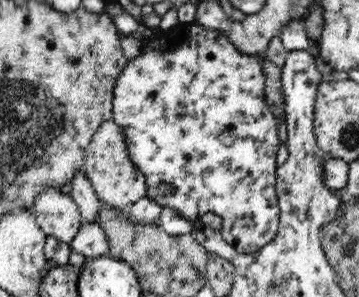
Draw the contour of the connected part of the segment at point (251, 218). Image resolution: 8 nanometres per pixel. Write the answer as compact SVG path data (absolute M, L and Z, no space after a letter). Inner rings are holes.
M179 23L169 30L159 28L158 32L142 39L141 53L128 60L126 67L117 77L113 91L113 119L120 125L122 134L126 136L126 150L130 153L130 161L144 176L147 197L161 207L175 209L182 217L196 221L205 213L215 213L222 218L222 235L228 245L231 245L237 255L252 255L262 249L271 239L274 239L279 226L281 209L278 206L275 172L277 151L281 145L278 137L277 119L265 102L265 73L262 71L262 58L256 55L246 55L236 49L236 46L224 36L224 32L206 28L198 23ZM164 183L175 189L170 196L162 196L156 187Z

